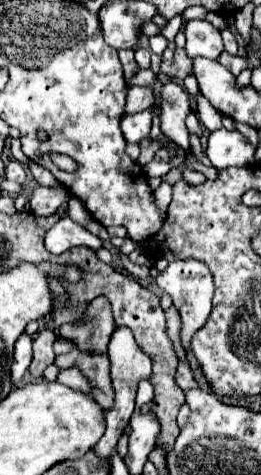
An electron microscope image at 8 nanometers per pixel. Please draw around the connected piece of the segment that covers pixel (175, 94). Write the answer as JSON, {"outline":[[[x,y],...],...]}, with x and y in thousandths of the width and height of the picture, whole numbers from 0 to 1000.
{"outline":[[[636,175],[621,183],[613,204],[621,204],[621,238],[613,238],[621,280],[713,318],[728,309],[728,284],[705,255],[736,234],[728,200],[713,196],[705,183],[674,175]]]}

